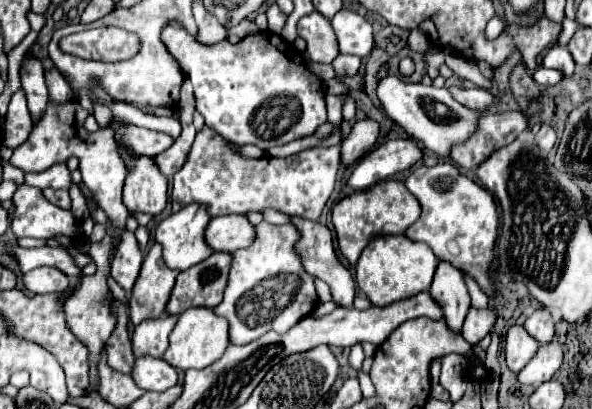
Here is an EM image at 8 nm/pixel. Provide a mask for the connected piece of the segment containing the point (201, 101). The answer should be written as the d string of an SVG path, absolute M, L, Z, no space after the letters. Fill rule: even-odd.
M169 21L161 31L161 41L165 43L167 51L179 61L183 73L191 79L195 87L197 111L205 117L205 125L215 129L219 135L227 137L237 145L257 145L263 151L289 143L299 137L307 137L315 133L315 129L325 123L327 107L325 107L325 91L323 81L313 75L299 51L269 31L259 31L255 35L243 37L237 45L231 45L227 39L215 45L199 45L177 21Z

